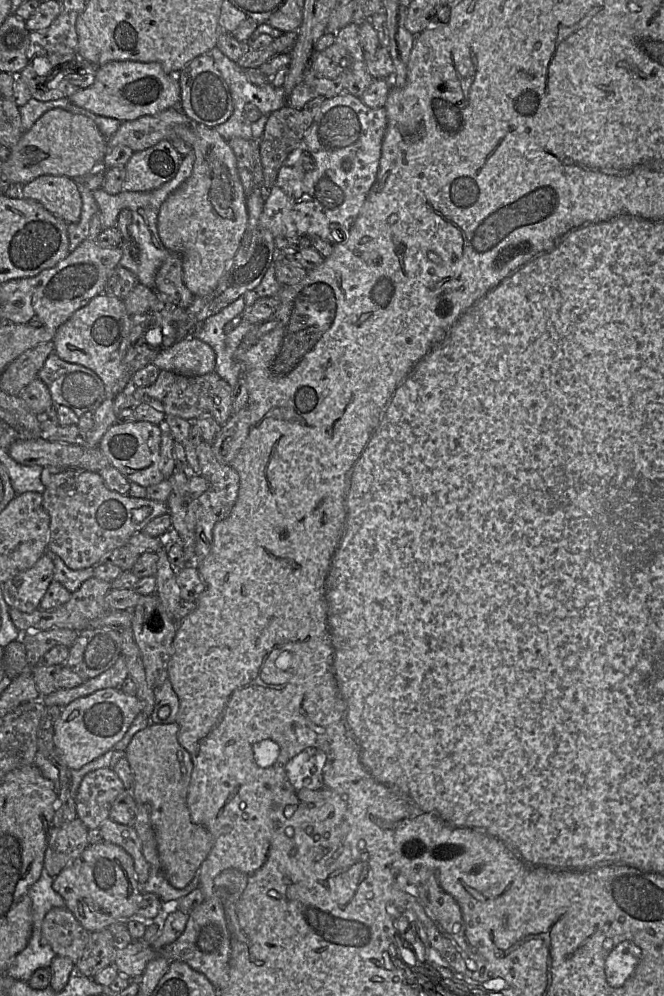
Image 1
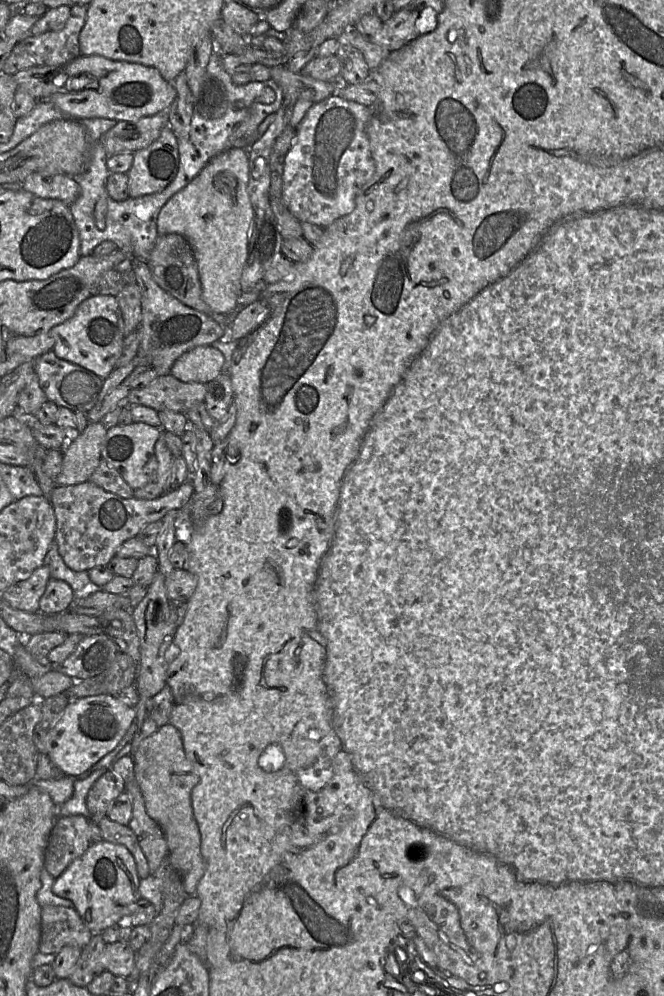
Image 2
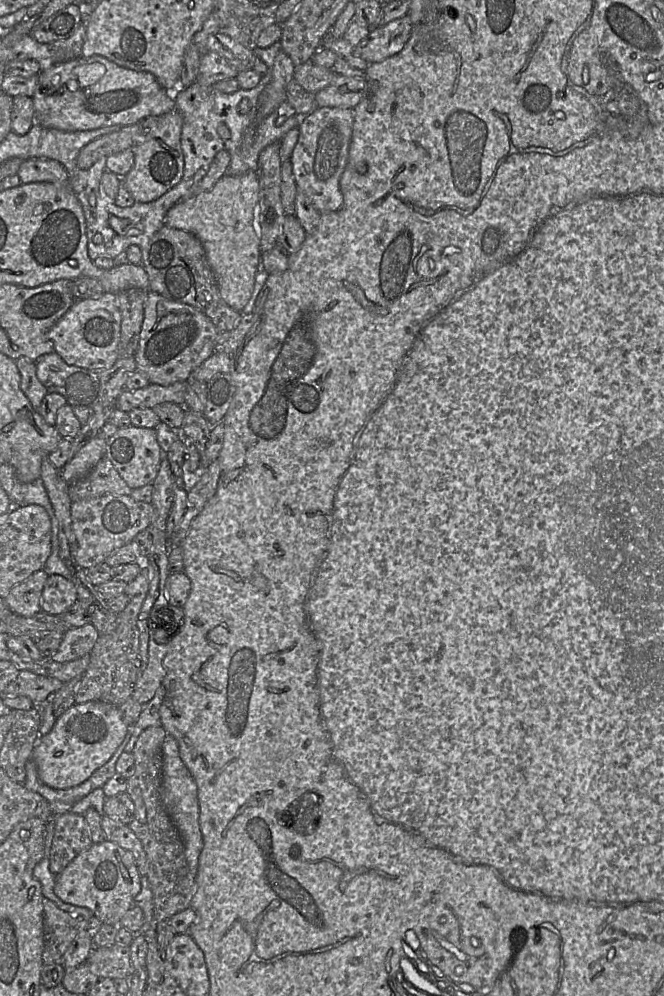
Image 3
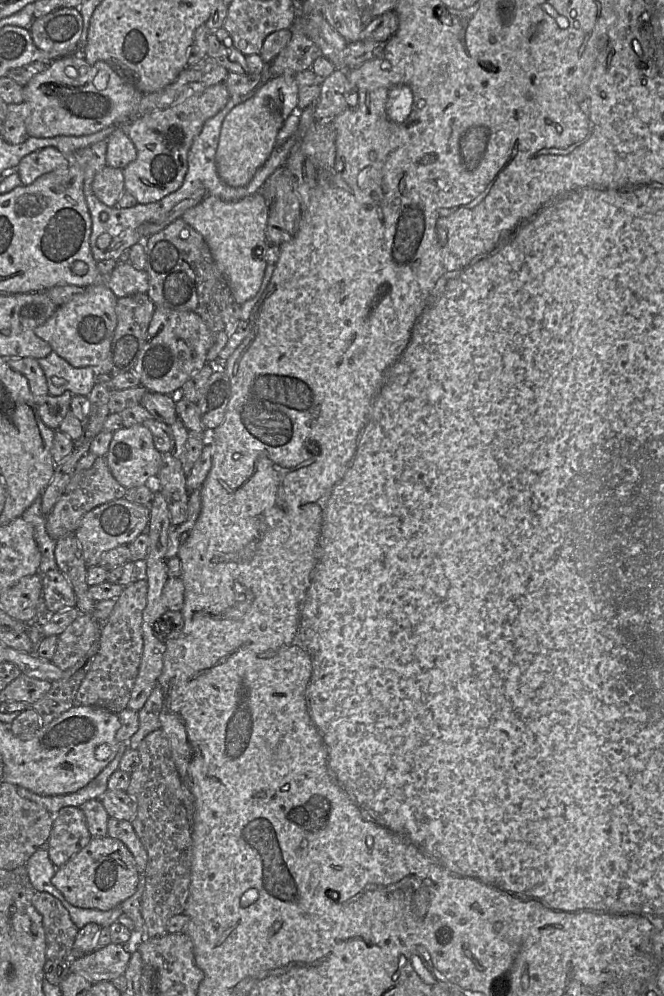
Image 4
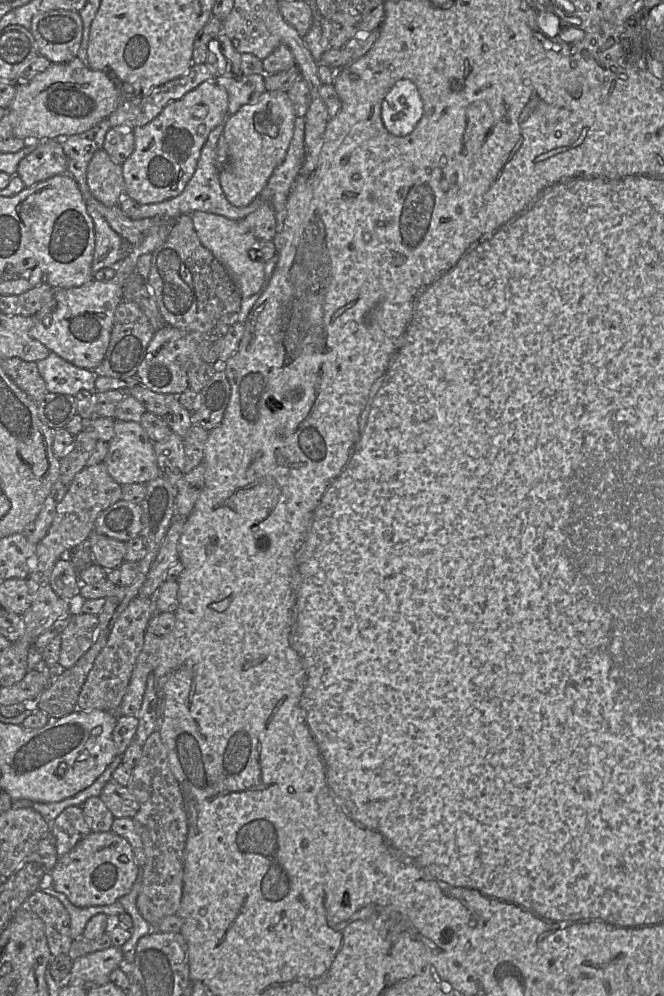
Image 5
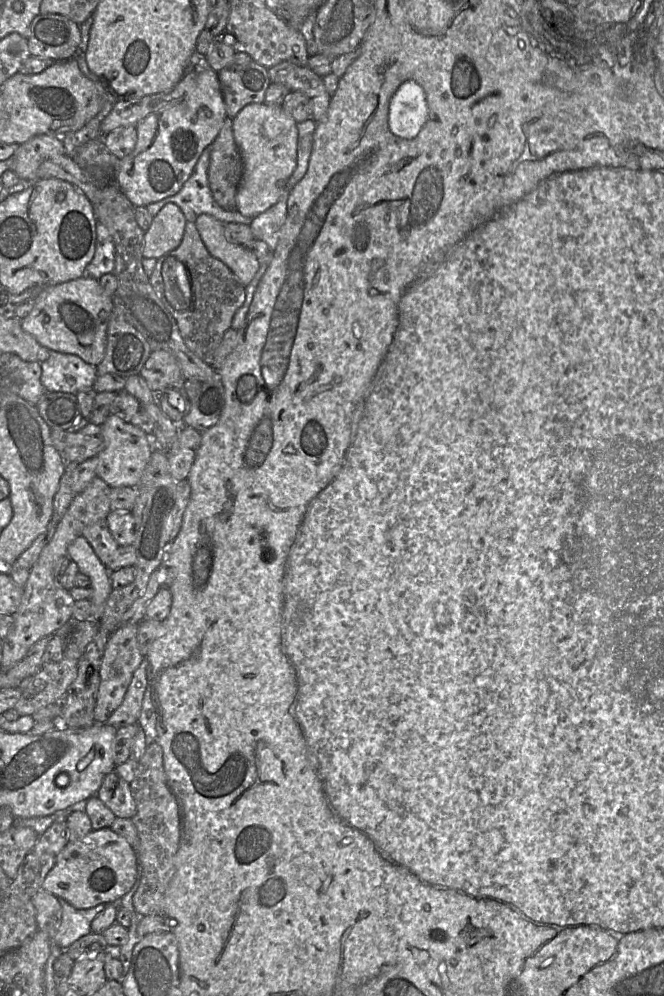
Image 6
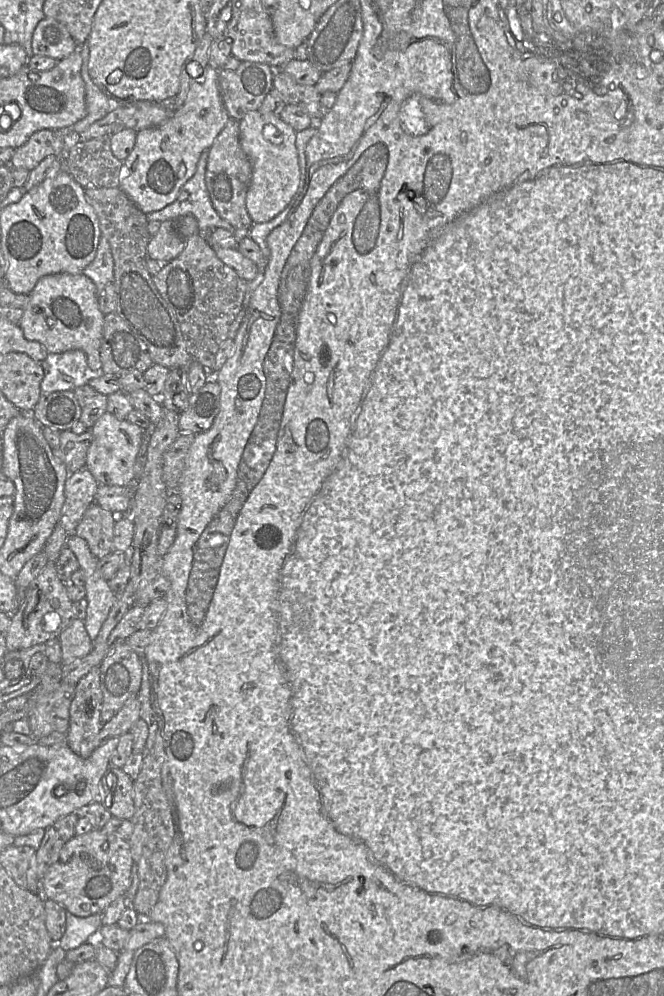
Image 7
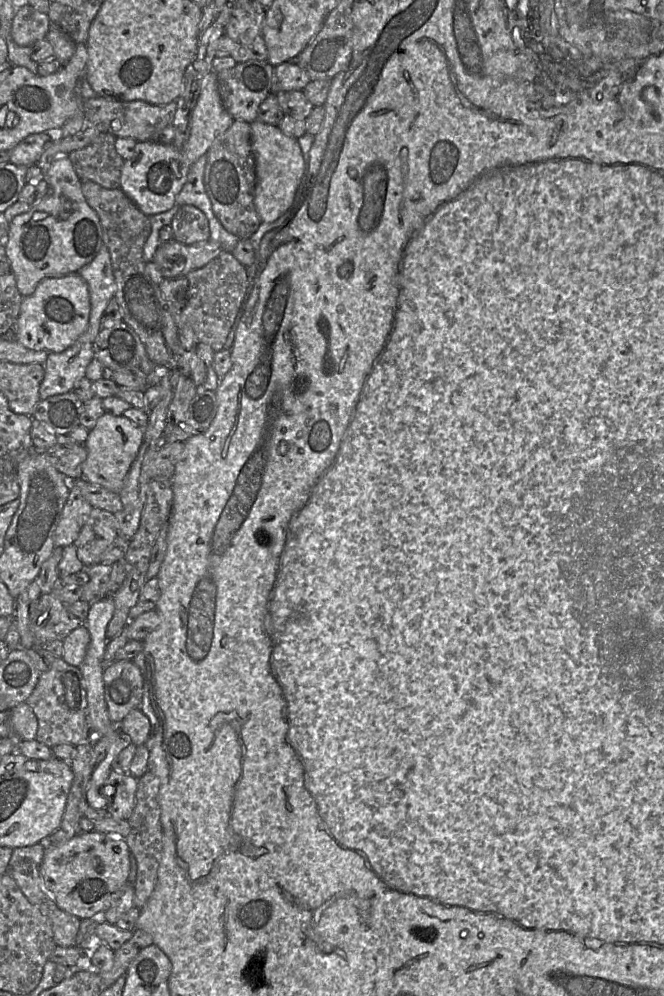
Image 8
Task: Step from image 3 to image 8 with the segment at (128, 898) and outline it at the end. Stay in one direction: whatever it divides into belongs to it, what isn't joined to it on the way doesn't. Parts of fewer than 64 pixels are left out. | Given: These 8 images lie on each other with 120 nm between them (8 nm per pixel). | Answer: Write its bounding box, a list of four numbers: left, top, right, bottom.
[39,830,130,920]

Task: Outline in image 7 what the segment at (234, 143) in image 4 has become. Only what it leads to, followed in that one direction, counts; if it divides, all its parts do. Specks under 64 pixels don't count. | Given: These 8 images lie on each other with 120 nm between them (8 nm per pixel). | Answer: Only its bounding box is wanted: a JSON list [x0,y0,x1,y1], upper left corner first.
[239,111,300,223]

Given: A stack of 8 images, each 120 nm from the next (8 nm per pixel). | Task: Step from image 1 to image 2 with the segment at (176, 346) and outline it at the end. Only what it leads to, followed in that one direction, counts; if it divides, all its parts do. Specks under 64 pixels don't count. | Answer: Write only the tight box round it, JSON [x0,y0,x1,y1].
[170,345,224,384]

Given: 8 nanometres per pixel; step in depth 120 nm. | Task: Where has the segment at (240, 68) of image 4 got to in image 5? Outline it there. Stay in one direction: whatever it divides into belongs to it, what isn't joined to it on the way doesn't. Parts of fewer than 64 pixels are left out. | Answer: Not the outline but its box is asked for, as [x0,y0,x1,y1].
[206,31,241,75]

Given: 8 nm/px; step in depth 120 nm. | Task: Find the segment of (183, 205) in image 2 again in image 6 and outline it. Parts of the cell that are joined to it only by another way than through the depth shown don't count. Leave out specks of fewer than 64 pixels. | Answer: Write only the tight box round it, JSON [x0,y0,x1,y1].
[195,214,260,287]

